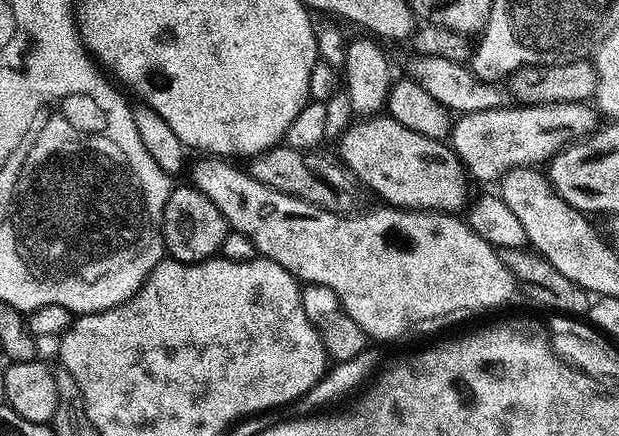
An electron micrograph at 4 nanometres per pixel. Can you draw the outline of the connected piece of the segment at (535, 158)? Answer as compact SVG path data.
M588 103L502 106L460 115L453 125L451 147L472 179L500 181L512 168L541 166L558 152L598 131L599 113Z

